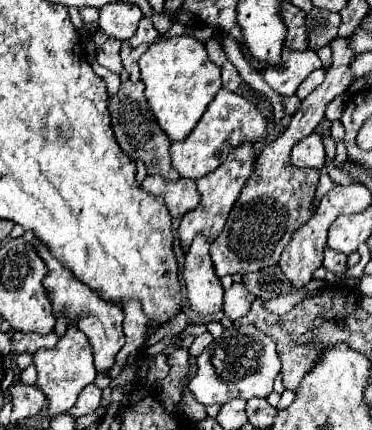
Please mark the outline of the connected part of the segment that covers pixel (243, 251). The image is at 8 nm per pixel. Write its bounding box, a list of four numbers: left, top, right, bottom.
[210,37,354,277]

